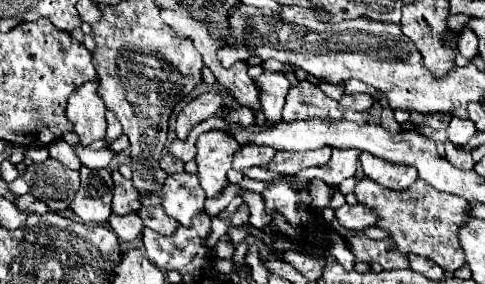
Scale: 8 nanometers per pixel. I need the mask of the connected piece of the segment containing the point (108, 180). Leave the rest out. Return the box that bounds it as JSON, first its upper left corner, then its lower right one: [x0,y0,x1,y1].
[70,167,112,225]

